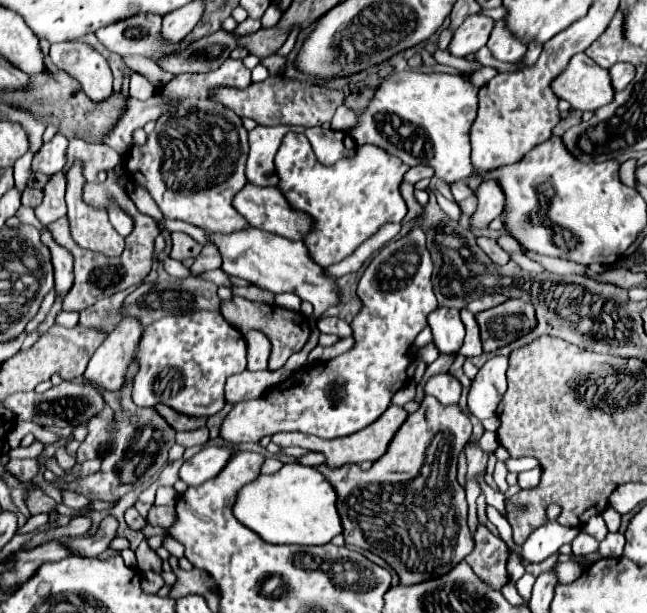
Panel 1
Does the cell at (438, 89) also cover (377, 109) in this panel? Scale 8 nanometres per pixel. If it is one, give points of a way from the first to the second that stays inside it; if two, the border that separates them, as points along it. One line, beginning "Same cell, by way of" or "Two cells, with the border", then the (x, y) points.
Same cell, by way of (411, 104)

